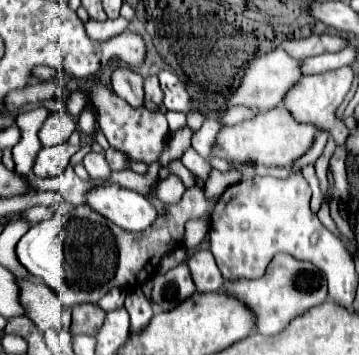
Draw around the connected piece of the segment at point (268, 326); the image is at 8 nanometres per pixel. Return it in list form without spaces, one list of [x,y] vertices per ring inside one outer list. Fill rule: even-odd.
[[[276,254],[274,260],[268,264],[266,274],[260,280],[244,280],[244,282],[232,282],[224,288],[228,294],[240,298],[246,302],[258,318],[256,330],[260,334],[278,334],[282,332],[294,318],[302,316],[310,308],[322,304],[328,296],[326,278],[324,274],[310,262],[296,260],[294,256]]]

